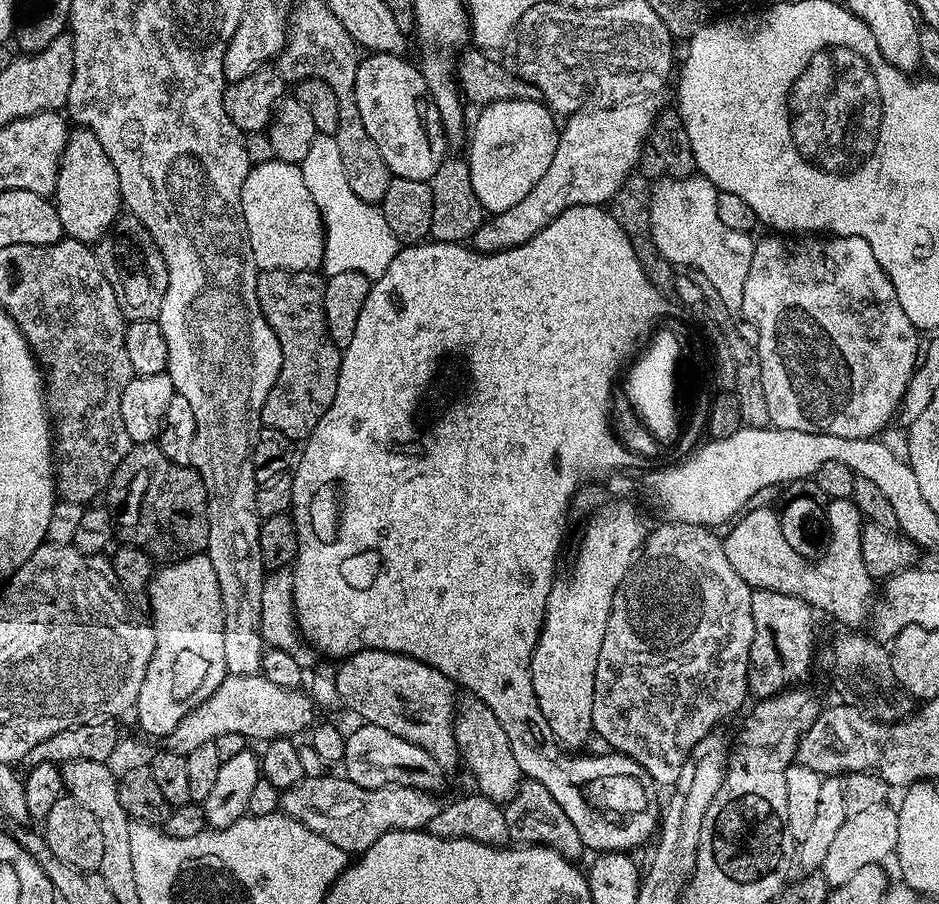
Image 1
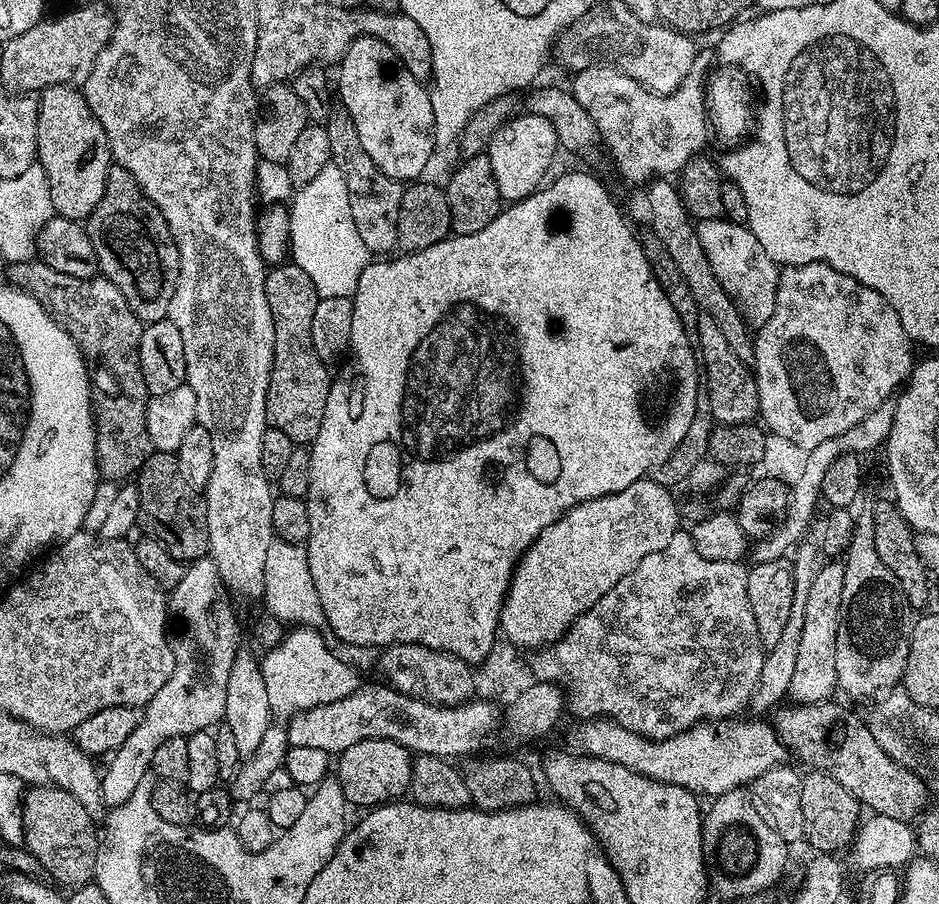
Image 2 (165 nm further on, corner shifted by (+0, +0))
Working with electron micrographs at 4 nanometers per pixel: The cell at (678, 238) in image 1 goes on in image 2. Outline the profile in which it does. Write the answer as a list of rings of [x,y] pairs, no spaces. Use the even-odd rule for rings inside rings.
[[[702,220],[696,224],[698,242],[702,242],[702,250],[706,250],[706,258],[710,258],[710,266],[714,274],[729,294],[736,301],[744,319],[752,330],[758,330],[766,322],[770,322],[770,314],[774,314],[774,302],[778,294],[778,282],[781,269],[766,254],[766,246],[754,238],[754,234],[744,224],[736,224],[732,220]]]

